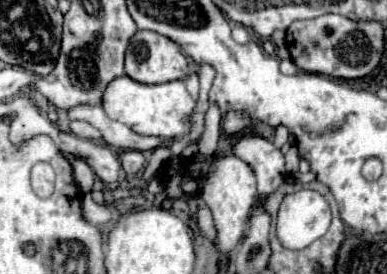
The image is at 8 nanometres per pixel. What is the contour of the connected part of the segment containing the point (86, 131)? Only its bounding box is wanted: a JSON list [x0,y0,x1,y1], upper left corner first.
[71,121,101,141]

